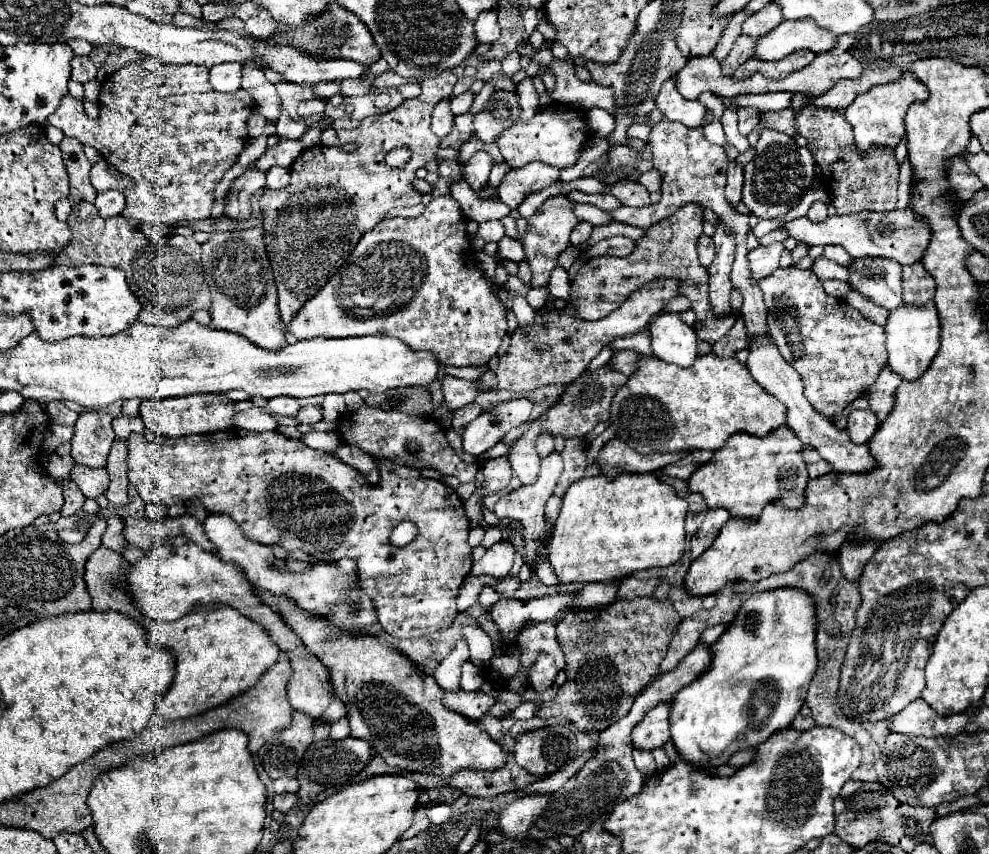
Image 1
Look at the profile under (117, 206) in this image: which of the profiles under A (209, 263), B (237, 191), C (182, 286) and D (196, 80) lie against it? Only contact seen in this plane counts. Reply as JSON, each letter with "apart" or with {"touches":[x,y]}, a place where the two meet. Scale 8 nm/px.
{"A":"apart","B":"apart","C":{"touches":[99,211]},"D":{"touches":[125,203]}}

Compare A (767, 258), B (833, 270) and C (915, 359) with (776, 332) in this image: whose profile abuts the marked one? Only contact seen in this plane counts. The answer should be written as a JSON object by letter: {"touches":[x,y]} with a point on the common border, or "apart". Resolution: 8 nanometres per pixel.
{"A":{"touches":[767,276]},"B":{"touches":[815,275]},"C":{"touches":[885,344]}}

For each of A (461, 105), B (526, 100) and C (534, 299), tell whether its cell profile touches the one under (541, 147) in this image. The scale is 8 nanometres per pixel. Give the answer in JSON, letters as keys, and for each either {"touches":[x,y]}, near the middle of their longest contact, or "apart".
{"A":"apart","B":{"touches":[529,116]},"C":"apart"}

